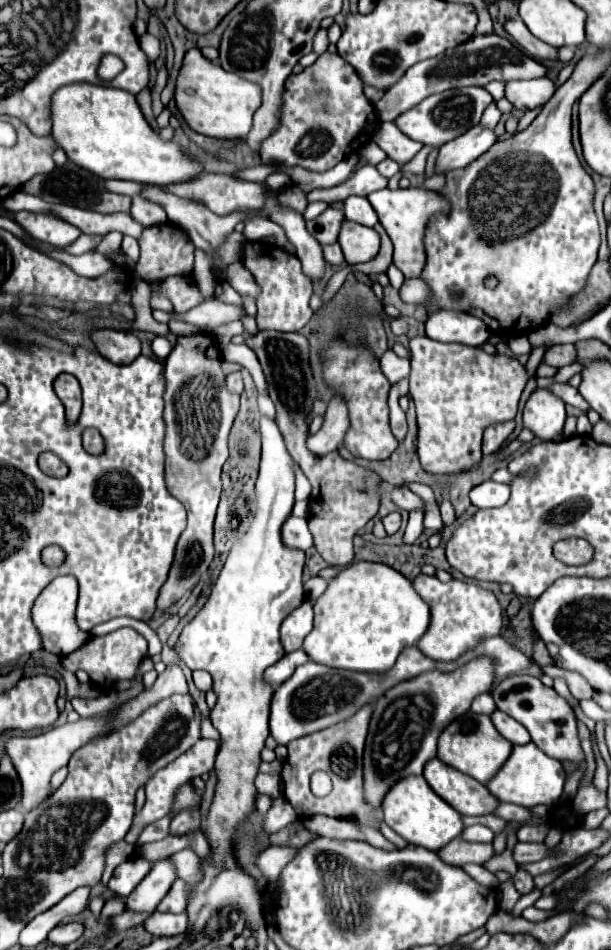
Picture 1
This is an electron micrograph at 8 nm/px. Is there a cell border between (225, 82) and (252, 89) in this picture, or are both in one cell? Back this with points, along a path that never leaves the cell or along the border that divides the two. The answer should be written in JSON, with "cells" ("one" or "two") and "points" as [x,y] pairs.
{"cells":"one","points":[[239,89]]}

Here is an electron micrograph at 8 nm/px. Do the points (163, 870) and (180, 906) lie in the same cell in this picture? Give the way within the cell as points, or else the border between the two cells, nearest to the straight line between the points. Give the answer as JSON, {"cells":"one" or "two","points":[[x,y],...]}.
{"cells":"two","points":[[156,911],[158,904],[160,904],[162,898],[164,898],[164,896],[166,896],[166,894],[170,891],[172,884],[177,880],[177,878]]}

